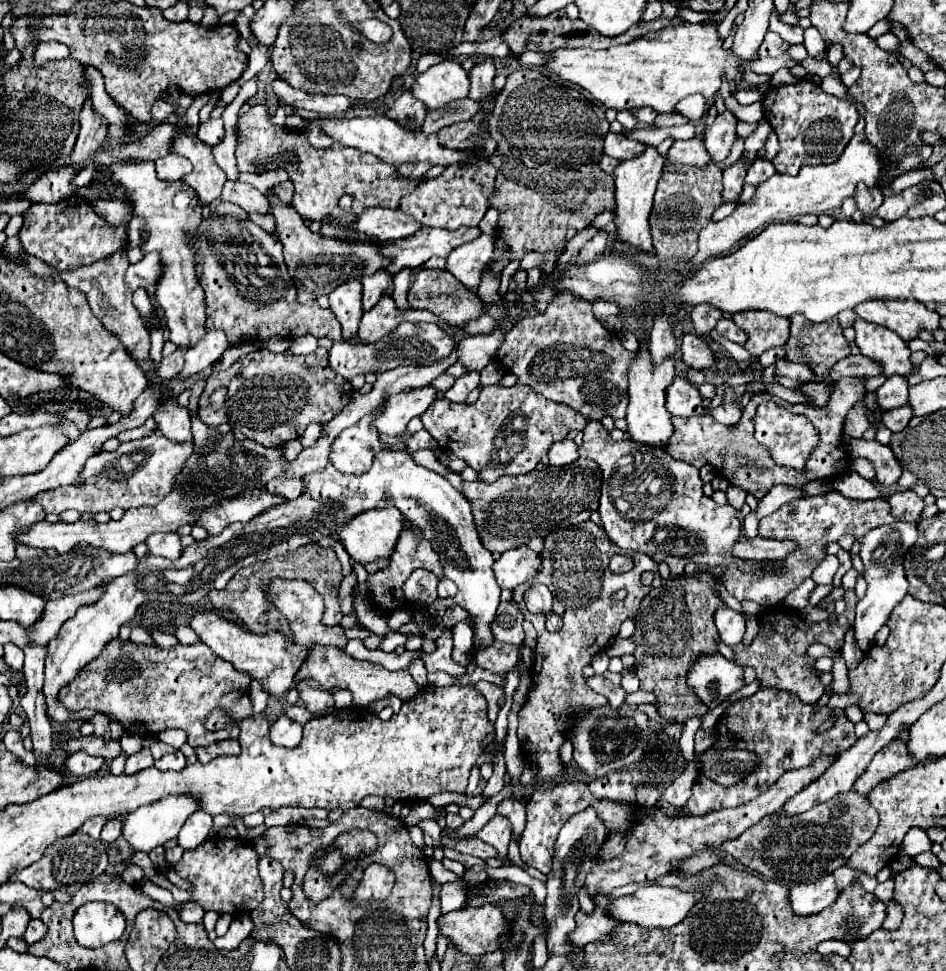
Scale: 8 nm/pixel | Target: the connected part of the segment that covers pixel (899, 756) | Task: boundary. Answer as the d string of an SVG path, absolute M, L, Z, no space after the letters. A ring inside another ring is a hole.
M893 739L887 747L883 747L873 761L869 763L869 767L865 769L865 773L859 777L859 781L855 781L853 789L857 793L861 793L863 797L867 797L867 793L871 793L871 789L875 785L879 785L881 781L887 781L891 777L895 777L897 773L915 767L915 759L909 753L903 753L903 743L899 743L897 739Z

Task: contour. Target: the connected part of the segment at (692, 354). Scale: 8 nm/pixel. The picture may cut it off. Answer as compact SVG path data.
M685 333L681 341L681 353L685 365L693 369L711 369L715 363L715 353L711 351L709 343L693 333Z

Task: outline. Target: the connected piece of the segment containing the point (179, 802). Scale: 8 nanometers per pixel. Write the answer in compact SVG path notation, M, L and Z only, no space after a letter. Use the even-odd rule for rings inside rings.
M163 797L163 801L157 801L155 805L145 805L133 811L123 823L123 837L135 851L149 853L151 849L167 843L169 839L175 839L187 817L197 809L199 809L199 801L195 801L195 797Z

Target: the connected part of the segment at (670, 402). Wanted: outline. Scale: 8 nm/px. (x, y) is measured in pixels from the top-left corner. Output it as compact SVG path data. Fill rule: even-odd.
M675 375L671 385L667 387L665 405L667 405L667 411L677 417L691 417L691 415L703 413L701 395L699 395L697 387L689 379L679 377L679 375Z

